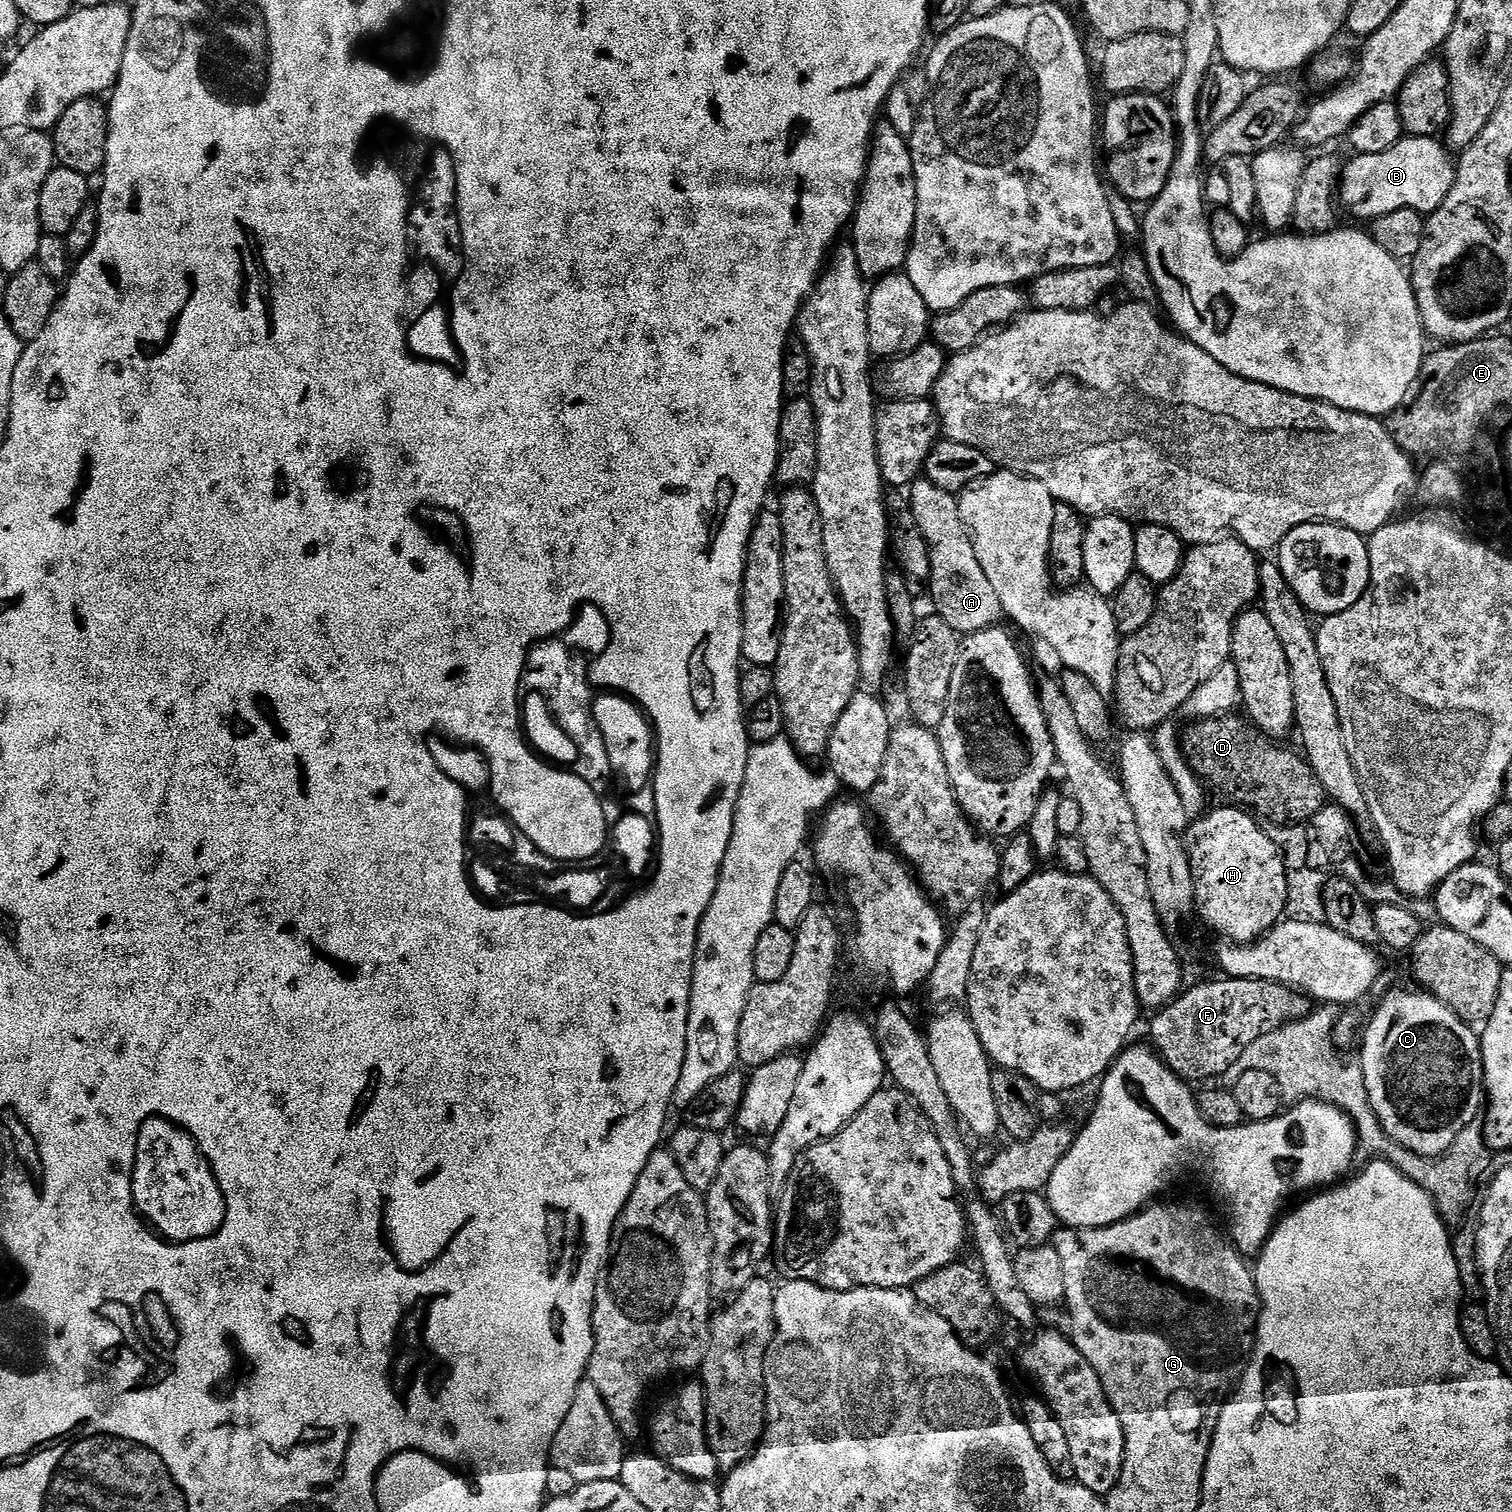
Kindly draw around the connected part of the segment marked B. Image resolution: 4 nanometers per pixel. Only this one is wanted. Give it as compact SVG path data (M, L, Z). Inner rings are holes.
M1405 135L1404 139L1399 140L1394 146L1390 146L1390 150L1382 150L1382 154L1353 155L1351 157L1353 160L1350 161L1349 164L1345 163L1343 165L1338 185L1338 200L1342 205L1343 211L1345 208L1350 215L1357 216L1360 220L1368 220L1368 222L1375 222L1380 216L1392 214L1398 210L1406 210L1407 208L1423 214L1431 214L1431 212L1433 212L1433 210L1435 210L1438 206L1442 206L1442 202L1446 198L1446 194L1450 194L1452 192L1452 183L1456 180L1456 164L1454 163L1454 156L1452 160L1451 154L1439 144L1440 142L1441 141L1439 139L1430 136Z

